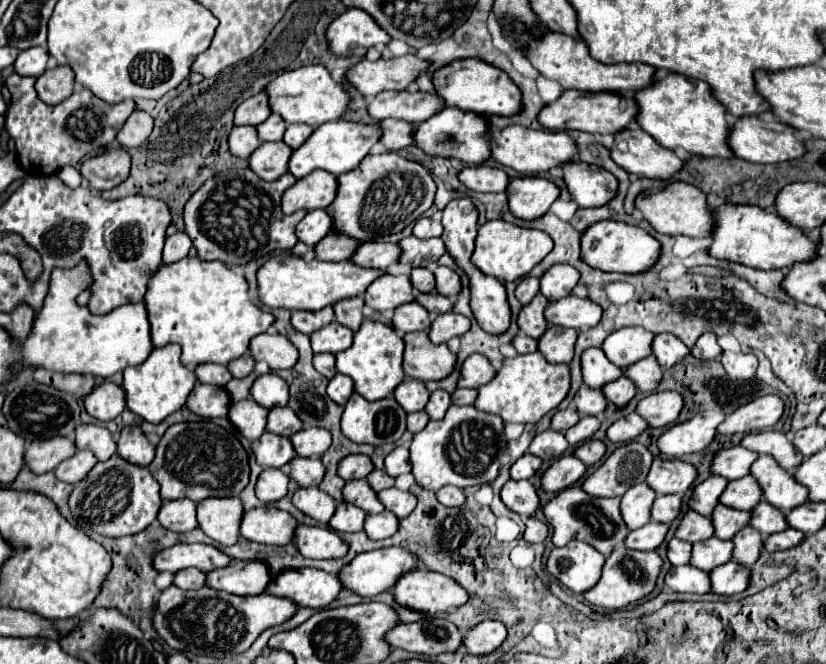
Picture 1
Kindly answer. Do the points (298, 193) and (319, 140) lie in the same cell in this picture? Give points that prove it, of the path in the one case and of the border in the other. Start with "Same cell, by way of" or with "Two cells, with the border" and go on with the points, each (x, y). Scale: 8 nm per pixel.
Two cells, with the border (297, 180), (318, 169), (323, 169), (337, 176)

